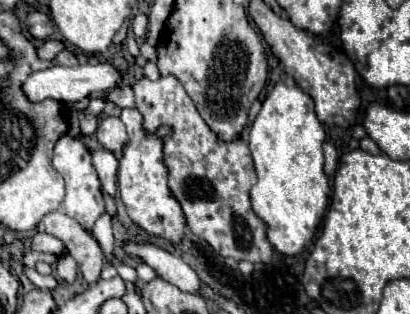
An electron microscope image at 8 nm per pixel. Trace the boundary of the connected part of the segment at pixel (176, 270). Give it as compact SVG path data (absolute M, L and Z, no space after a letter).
M130 242L130 244L124 246L124 250L130 256L138 256L142 262L152 266L158 272L160 278L178 286L182 292L200 294L202 280L182 258L176 258L174 254L170 254L170 252L166 252L158 246L152 246L152 244L140 246L136 242Z

